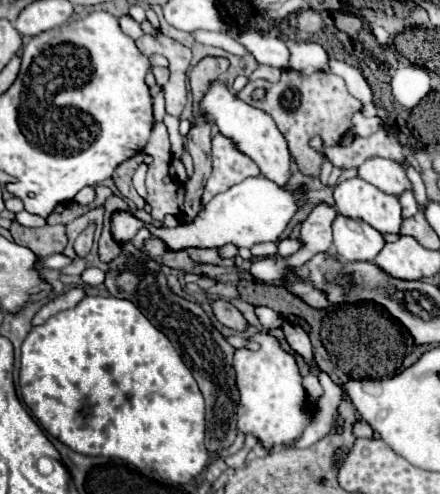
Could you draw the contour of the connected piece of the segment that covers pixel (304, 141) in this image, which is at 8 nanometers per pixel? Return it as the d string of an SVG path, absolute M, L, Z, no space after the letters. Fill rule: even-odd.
M282 71L280 81L276 83L268 83L264 79L256 79L256 81L248 81L248 85L238 93L238 97L242 101L248 101L252 105L256 105L256 109L264 109L264 113L268 113L276 127L280 129L280 133L286 137L290 151L298 163L300 173L308 175L308 177L320 177L322 173L322 165L326 155L318 153L314 147L310 147L310 139L314 139L316 135L322 137L324 147L332 147L338 145L342 141L342 137L350 131L352 123L352 115L356 111L360 111L360 101L356 101L346 85L344 79L332 73L316 72L310 77L300 77L298 73L292 71ZM254 87L266 87L268 93L264 97L264 101L252 101L250 99L250 91Z

